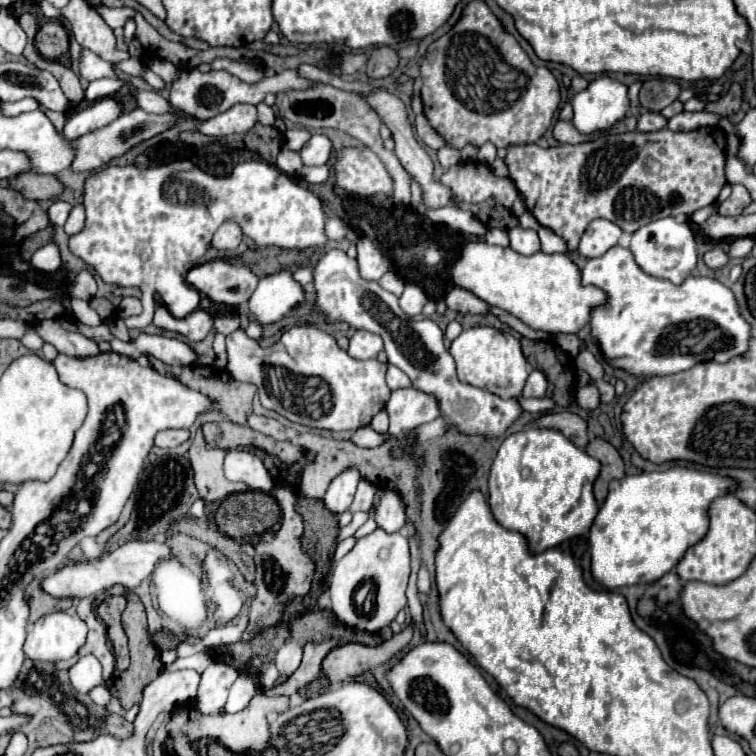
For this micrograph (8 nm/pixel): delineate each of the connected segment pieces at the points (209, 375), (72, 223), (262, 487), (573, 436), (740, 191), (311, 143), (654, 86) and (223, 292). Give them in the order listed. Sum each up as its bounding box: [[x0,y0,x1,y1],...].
[[151,359,289,441],[65,205,85,235],[225,449,273,493],[533,411,589,447],[719,185,751,217],[301,133,333,167],[639,79,679,111],[185,261,259,305]]

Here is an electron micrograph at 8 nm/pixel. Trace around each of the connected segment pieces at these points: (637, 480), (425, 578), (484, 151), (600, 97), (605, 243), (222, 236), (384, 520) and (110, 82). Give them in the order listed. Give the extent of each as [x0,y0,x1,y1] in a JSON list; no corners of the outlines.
[[589,467,731,589],[417,565,431,595],[477,143,497,165],[571,77,627,131],[577,219,623,259],[211,221,243,249],[375,491,405,533],[85,79,123,101]]

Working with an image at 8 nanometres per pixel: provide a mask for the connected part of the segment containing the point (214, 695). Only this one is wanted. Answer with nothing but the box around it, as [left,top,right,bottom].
[195,661,239,715]

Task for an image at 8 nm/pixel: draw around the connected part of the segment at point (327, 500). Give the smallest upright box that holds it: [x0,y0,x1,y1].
[323,467,361,513]

